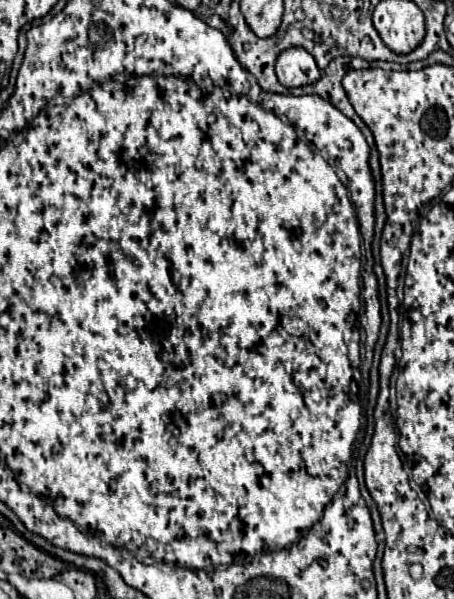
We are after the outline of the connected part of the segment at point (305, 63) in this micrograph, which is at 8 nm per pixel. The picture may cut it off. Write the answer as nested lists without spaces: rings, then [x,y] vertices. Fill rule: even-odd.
[[[290,47],[276,59],[276,75],[284,87],[302,87],[318,81],[320,69],[314,57],[302,47]]]

